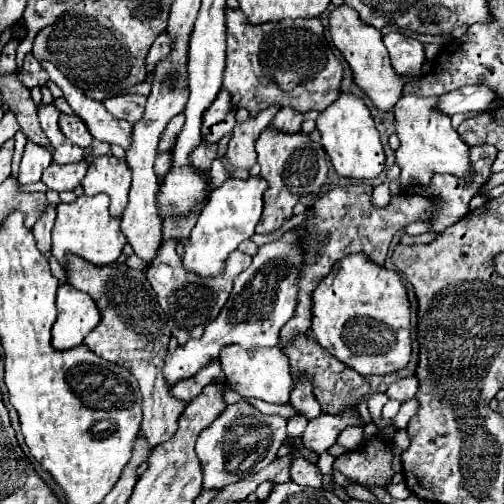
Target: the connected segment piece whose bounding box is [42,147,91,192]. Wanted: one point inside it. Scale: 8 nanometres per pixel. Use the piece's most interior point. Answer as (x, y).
(56, 177)

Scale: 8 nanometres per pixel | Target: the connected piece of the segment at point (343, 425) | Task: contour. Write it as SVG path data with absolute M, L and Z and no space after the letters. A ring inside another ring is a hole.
M346 410L344 414L320 414L318 418L308 420L304 430L304 446L320 454L336 444L340 432L350 426L364 426L360 422L358 410Z

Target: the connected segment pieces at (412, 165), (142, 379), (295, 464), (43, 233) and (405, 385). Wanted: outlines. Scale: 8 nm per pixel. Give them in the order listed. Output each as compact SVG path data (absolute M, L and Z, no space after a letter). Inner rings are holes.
M404 94L394 106L396 134L400 138L400 148L396 150L396 164L402 168L400 186L408 182L430 184L434 172L448 172L458 178L470 176L468 146L460 140L458 132L450 124L450 116L438 110L438 98L424 98L416 94Z
M72 254L72 258L68 258L66 278L74 288L90 294L102 314L100 326L96 326L96 330L84 338L84 344L100 358L132 370L140 384L140 392L144 396L140 434L146 438L150 448L156 448L158 444L170 440L176 432L178 416L186 404L170 394L162 378L170 330L164 318L164 310L156 302L156 292L152 290L146 274L118 262L112 262L108 266L92 266L90 262L84 262L84 258L76 258Z
M292 450L292 468L290 468L290 474L292 474L292 480L298 482L300 486L310 486L310 488L322 488L322 474L320 470L310 464L308 460L304 460L296 450Z
M48 206L48 210L44 210L44 214L38 218L36 226L32 228L32 234L38 242L38 248L46 256L50 256L50 232L52 232L52 226L54 226L54 218L56 218L56 208Z
M408 376L408 378L402 378L398 382L394 382L390 388L388 388L388 398L394 398L399 402L404 402L407 399L414 398L415 393L418 390L418 378L416 376Z

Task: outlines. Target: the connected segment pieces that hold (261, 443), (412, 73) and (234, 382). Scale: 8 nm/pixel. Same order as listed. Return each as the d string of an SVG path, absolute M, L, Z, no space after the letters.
M248 402L230 404L218 418L206 428L196 442L198 458L204 464L204 490L220 490L248 474L254 474L276 460L276 452L286 438L286 418L266 416Z
M388 34L384 36L384 46L388 48L392 66L398 74L404 74L408 78L418 80L420 68L424 64L424 46L410 36L404 34Z
M226 346L220 352L220 366L230 388L238 392L242 398L258 398L270 404L288 404L294 382L290 374L288 356L280 352L278 346L256 348L256 350L244 350L240 346Z

